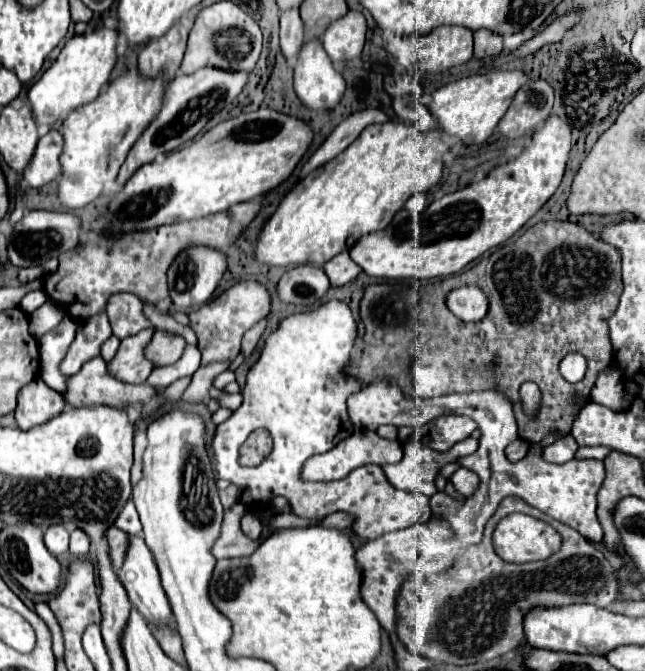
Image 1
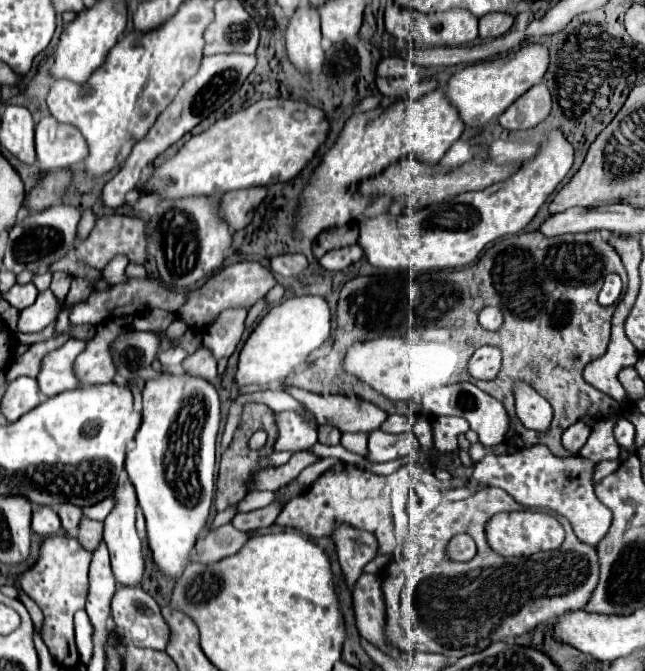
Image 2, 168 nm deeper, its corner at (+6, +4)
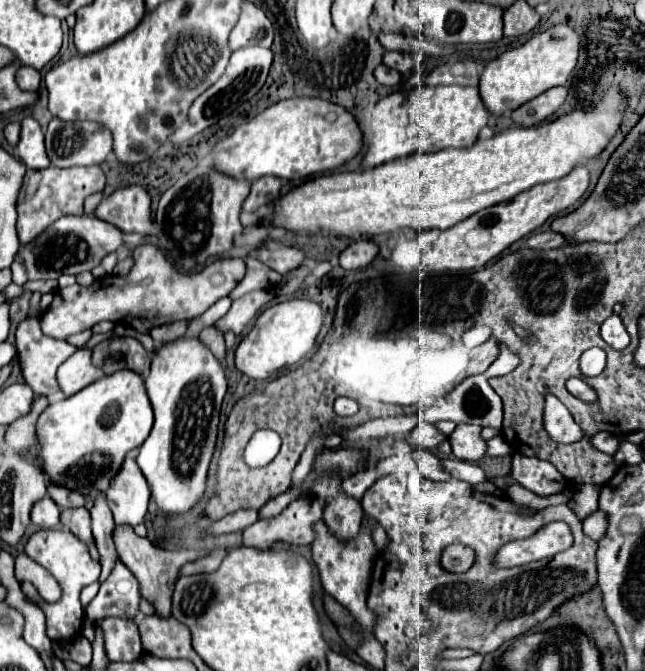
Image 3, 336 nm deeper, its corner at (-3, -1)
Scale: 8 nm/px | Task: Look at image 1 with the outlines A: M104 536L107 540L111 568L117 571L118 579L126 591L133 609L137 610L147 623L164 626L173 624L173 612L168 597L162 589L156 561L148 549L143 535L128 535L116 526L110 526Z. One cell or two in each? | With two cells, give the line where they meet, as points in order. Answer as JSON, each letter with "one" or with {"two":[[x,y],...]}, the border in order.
{"A":{"two":[[129,535],[121,566],[116,570]]}}

